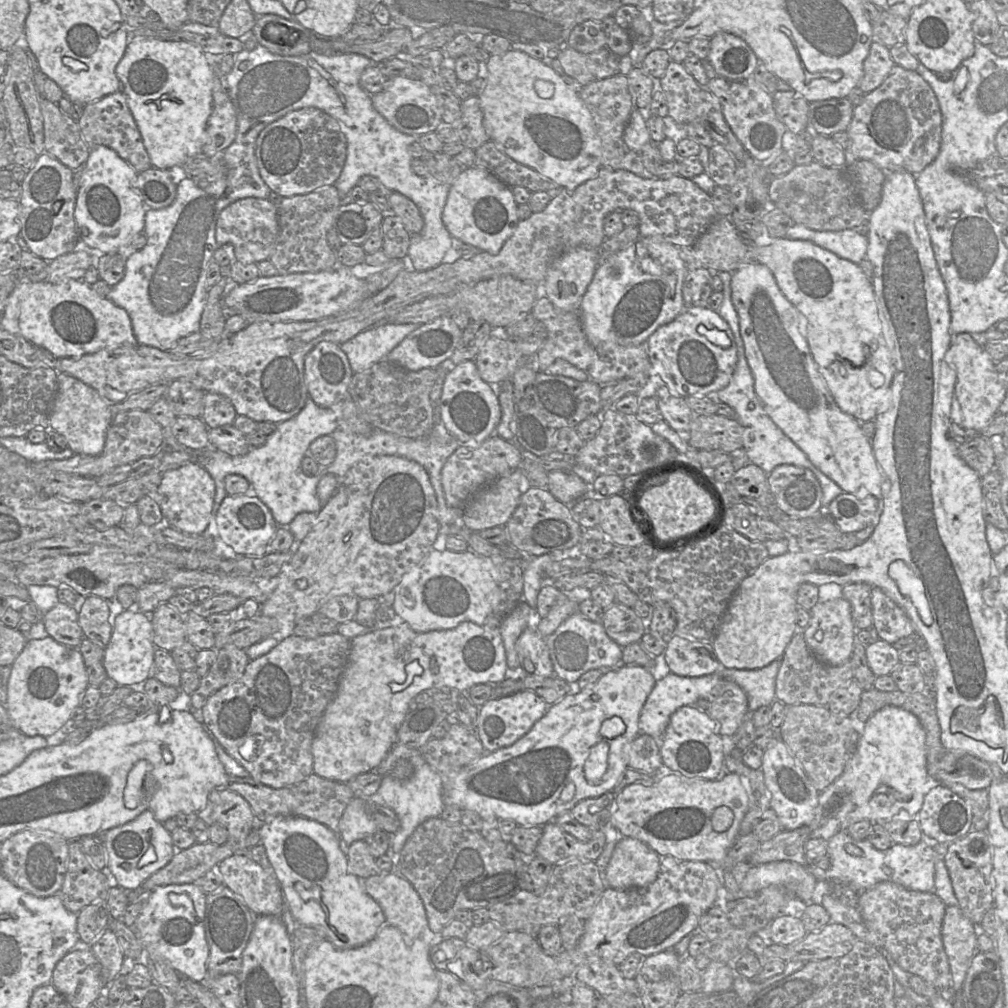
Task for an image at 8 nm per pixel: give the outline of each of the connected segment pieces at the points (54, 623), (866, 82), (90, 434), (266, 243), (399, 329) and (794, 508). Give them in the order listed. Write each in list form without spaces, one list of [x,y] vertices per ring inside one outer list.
[[[64,602],[46,612],[42,622],[48,635],[61,644],[78,648],[84,638],[77,610]]]
[[[874,40],[863,62],[863,76],[858,87],[866,94],[879,87],[895,66],[889,48]]]
[[[58,372],[58,388],[51,407],[49,424],[67,440],[75,454],[96,456],[103,452],[108,427],[114,414],[98,391],[83,381]]]
[[[272,191],[269,199],[243,198],[221,211],[216,223],[216,241],[219,246],[232,245],[237,261],[244,264],[258,263],[270,257],[279,235],[278,208],[277,203],[274,202],[275,197],[276,194]]]
[[[388,321],[363,330],[340,346],[352,371],[359,373],[385,359],[418,326]]]
[[[779,465],[769,474],[770,491],[775,494],[778,507],[794,518],[811,518],[821,514],[822,487],[813,472],[795,465]]]

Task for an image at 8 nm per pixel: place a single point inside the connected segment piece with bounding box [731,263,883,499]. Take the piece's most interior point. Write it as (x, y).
(794, 394)

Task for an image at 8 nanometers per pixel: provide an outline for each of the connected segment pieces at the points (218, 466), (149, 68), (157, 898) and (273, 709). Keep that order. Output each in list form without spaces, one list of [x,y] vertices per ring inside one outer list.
[[[310,397],[307,398],[302,410],[293,418],[277,425],[265,444],[251,447],[246,455],[232,456],[223,451],[208,447],[203,450],[191,450],[181,444],[173,435],[171,428],[163,427],[163,442],[161,450],[190,452],[197,463],[201,464],[215,482],[214,506],[211,519],[205,533],[214,541],[213,553],[217,557],[236,558],[238,555],[219,536],[216,514],[223,499],[228,495],[225,489],[225,477],[229,474],[244,476],[251,488],[247,496],[257,496],[271,511],[276,523],[288,526],[296,515],[302,512],[319,512],[322,505],[317,496],[317,485],[322,476],[308,476],[303,473],[301,462],[312,441],[323,435],[331,435],[338,425],[338,413],[335,407],[324,408],[317,405]]]
[[[136,37],[127,44],[115,71],[152,167],[170,170],[174,166],[182,166],[194,156],[202,155],[207,123],[213,107],[214,72],[200,46],[186,40]]]
[[[197,883],[160,886],[150,893],[135,923],[129,926],[149,955],[163,957],[182,977],[196,982],[208,975],[209,946],[204,928],[206,896]]]
[[[338,632],[303,638],[289,635],[267,654],[250,660],[243,676],[212,694],[202,708],[204,727],[250,776],[280,789],[298,784],[313,773],[312,741],[318,723],[333,699],[348,661],[350,639]]]

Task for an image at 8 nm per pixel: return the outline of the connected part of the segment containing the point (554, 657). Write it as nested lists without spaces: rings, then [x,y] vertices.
[[[580,612],[569,616],[551,635],[546,638],[554,675],[567,683],[577,683],[579,678],[592,669],[610,670],[620,667],[623,648],[612,640],[603,624],[589,620]]]

